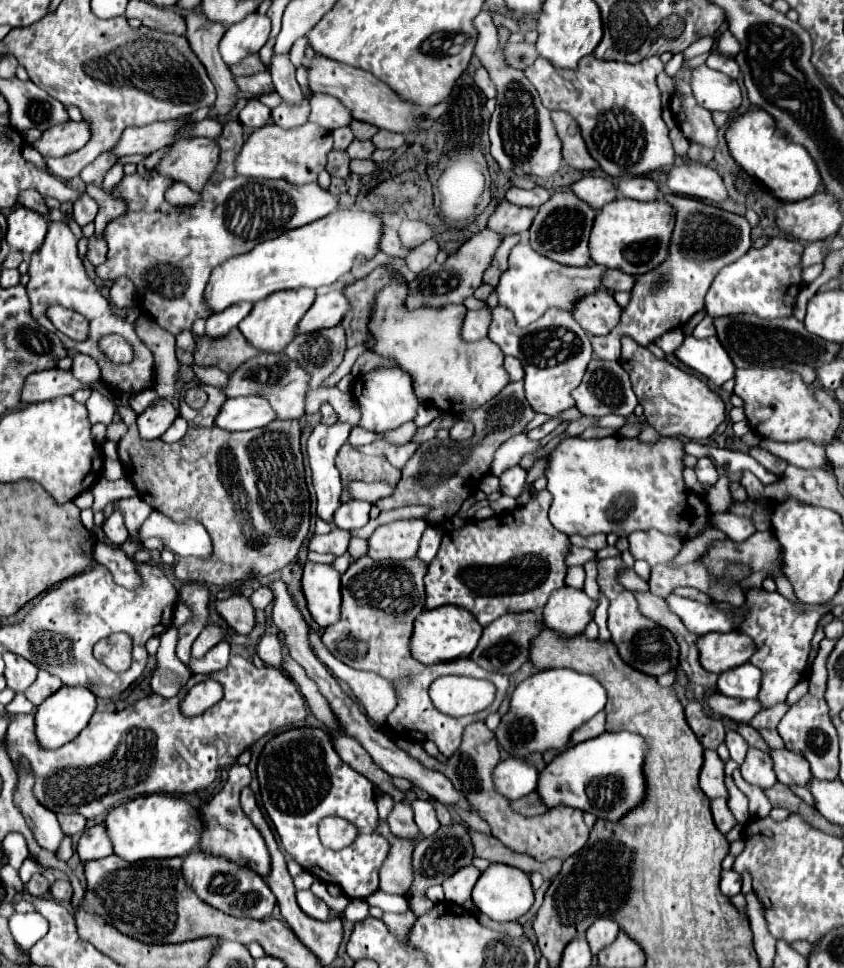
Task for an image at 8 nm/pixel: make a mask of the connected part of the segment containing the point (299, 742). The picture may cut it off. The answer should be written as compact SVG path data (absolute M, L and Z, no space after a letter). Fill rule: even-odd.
M291 728L275 738L271 738L257 762L257 776L261 784L261 802L263 808L267 810L283 848L315 878L319 878L323 884L339 884L341 890L349 898L361 898L365 900L369 894L373 894L379 888L379 868L383 866L385 858L389 856L389 842L377 832L379 826L379 816L375 808L375 794L373 794L373 784L349 768L339 754L335 752L331 738L325 730L321 728ZM325 816L339 816L347 818L355 828L357 828L357 838L353 844L341 848L341 850L331 850L323 848L317 836L317 824Z

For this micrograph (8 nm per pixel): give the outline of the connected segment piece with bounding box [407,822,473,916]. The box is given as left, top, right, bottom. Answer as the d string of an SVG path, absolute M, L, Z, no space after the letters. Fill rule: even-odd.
M455 822L453 826L445 828L441 826L433 838L421 838L415 844L413 850L413 862L411 862L411 870L413 870L413 884L409 888L409 906L415 912L415 916L421 916L427 912L427 908L433 906L433 902L425 896L427 888L435 886L435 884L443 884L445 878L449 878L451 874L455 874L457 870L461 870L463 866L469 866L473 860L473 844L471 838L465 830L465 826L461 822Z

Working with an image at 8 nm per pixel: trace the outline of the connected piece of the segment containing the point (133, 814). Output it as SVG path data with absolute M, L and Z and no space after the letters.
M149 794L129 800L109 812L105 826L113 840L113 852L129 862L147 860L147 858L187 856L201 840L195 810L187 804L185 798L177 798L169 794Z

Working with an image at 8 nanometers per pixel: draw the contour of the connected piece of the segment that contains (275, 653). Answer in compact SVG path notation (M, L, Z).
M275 632L263 634L263 638L257 646L257 654L267 666L275 666L275 668L281 666L281 644L279 644Z

